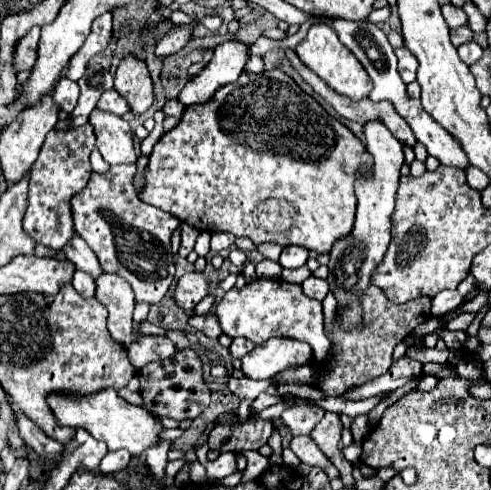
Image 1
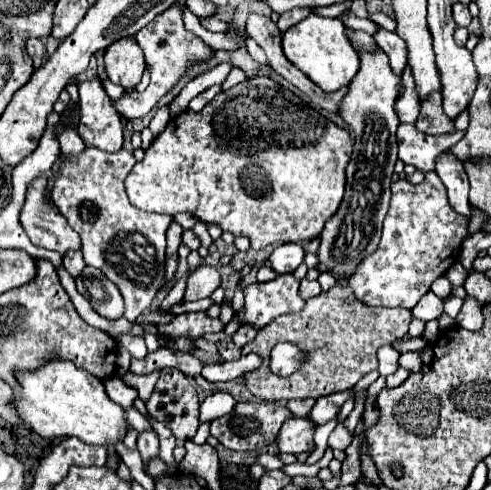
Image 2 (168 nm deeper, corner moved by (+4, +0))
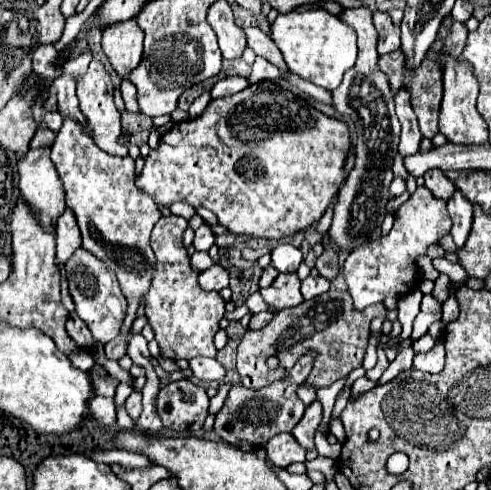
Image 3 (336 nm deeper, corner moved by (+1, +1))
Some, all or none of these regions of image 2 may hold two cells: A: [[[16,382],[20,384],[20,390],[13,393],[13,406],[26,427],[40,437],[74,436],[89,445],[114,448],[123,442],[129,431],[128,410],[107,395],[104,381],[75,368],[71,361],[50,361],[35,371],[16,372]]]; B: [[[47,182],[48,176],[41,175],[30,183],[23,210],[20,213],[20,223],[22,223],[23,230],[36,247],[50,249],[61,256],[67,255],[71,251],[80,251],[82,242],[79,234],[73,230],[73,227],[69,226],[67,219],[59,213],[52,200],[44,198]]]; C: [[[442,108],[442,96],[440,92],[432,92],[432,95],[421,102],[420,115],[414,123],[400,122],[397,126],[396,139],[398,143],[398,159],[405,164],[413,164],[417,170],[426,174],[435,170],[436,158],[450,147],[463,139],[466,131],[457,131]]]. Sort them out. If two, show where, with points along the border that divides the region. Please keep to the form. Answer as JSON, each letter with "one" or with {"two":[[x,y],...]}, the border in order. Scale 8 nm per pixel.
{"A":"one","B":"one","C":{"two":[[413,123],[419,130],[430,134],[446,133],[455,130]]}}

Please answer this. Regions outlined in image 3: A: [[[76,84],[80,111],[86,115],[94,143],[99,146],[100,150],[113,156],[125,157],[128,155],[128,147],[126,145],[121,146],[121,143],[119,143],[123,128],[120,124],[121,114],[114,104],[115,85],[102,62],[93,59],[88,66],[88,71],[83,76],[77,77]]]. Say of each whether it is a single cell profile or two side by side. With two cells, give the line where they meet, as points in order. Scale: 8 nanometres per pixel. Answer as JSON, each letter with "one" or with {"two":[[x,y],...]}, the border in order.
{"A":"one"}

